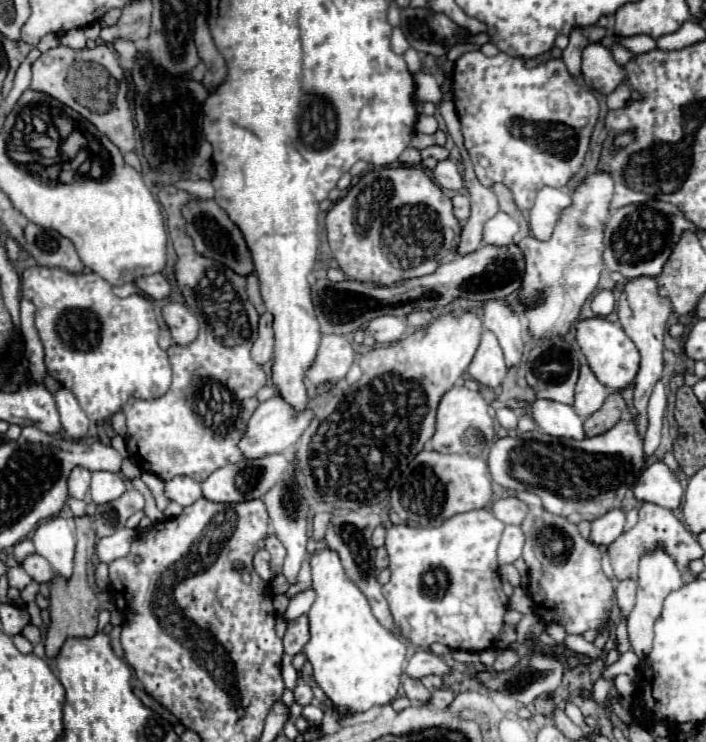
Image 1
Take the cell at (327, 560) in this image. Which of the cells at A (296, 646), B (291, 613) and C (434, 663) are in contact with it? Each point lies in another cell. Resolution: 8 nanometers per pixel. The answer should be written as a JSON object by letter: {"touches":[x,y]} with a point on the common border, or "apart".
{"A":{"touches":[309,633]},"B":{"touches":[313,600]},"C":{"touches":[404,664]}}

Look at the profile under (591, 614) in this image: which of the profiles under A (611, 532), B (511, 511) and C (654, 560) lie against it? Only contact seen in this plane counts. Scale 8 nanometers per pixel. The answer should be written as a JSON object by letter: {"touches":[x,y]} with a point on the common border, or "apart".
{"A":{"touches":[593,544]},"B":{"touches":[525,503]},"C":"apart"}

